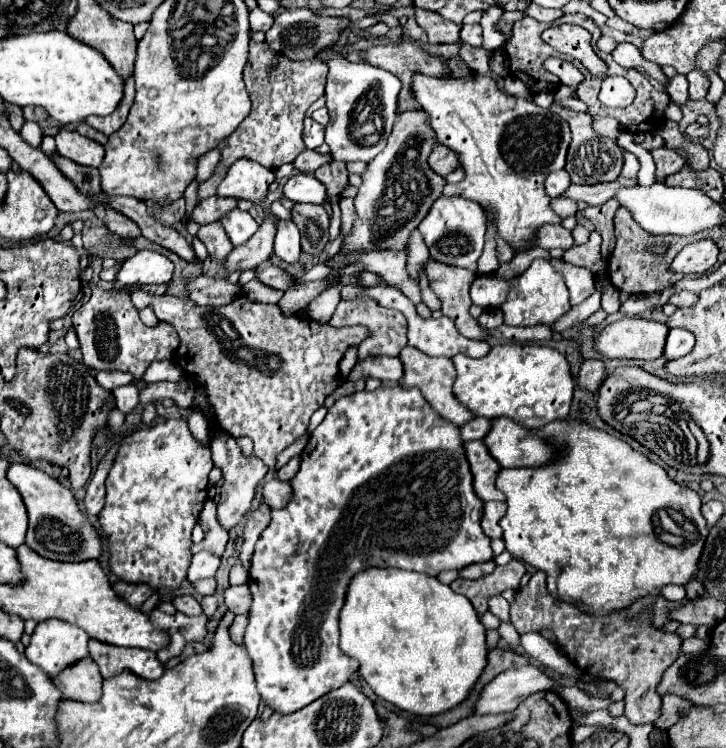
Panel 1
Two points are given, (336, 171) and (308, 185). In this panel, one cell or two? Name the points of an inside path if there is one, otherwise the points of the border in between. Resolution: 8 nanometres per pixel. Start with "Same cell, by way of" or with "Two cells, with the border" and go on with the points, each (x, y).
Two cells, with the border (313, 173), (313, 175), (318, 180), (320, 180), (320, 182), (324, 184), (324, 186), (327, 188), (327, 198), (325, 202)

